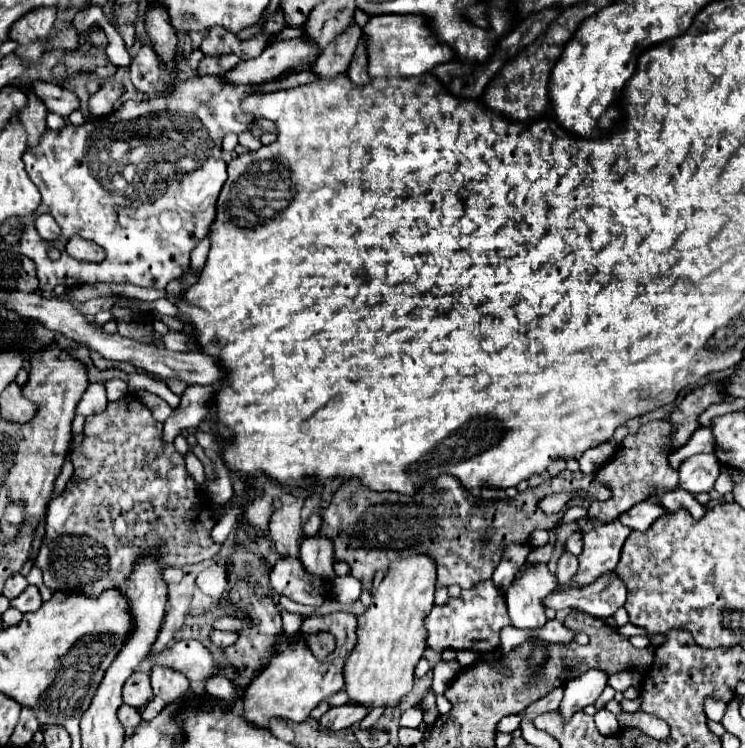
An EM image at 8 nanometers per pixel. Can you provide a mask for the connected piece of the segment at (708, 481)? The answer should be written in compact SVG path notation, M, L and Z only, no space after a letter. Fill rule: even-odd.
M696 454L686 458L682 464L682 482L680 486L692 494L710 492L722 470L722 464L714 454Z

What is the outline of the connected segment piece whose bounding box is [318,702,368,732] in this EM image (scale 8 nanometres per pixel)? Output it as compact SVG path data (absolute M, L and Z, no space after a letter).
M348 702L340 708L330 708L318 720L318 726L324 728L324 730L336 732L336 730L344 730L344 728L350 728L350 726L358 724L366 714L368 714L368 710L362 710L362 706L350 706L350 702Z

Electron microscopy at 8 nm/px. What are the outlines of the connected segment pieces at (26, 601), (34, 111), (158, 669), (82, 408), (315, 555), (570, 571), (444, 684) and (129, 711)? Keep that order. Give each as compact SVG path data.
M28 586L18 598L10 602L12 608L18 608L20 612L36 612L42 606L42 598L36 586Z
M28 96L30 98L30 104L26 106L26 110L20 114L20 124L26 128L26 134L28 134L28 146L34 148L38 146L40 142L40 136L44 134L46 130L46 106L40 98L34 98L34 96Z
M154 666L150 670L150 678L152 678L154 694L168 704L182 698L190 686L188 678L170 666Z
M90 384L80 400L80 404L76 406L76 414L78 416L90 416L90 414L100 414L106 408L108 400L106 400L106 392L104 392L104 384Z
M304 538L300 546L300 560L308 574L326 582L334 580L334 560L330 560L330 542L326 542L326 538Z
M564 552L564 556L558 560L558 568L556 568L556 578L562 586L570 586L572 578L578 570L578 558L570 552Z
M441 660L433 669L433 681L431 688L436 694L443 694L451 681L456 679L456 676L458 676L460 671L461 666L457 660Z
M126 704L120 706L118 718L120 718L120 724L122 724L126 730L132 730L132 728L136 728L136 726L140 724L140 714L138 714L138 710L132 708L132 706L126 706Z

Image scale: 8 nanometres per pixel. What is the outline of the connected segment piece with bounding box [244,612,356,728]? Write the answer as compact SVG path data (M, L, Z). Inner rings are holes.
M336 612L328 616L308 616L304 618L298 640L288 644L280 654L276 654L266 668L256 676L256 680L244 690L244 716L250 722L266 728L270 718L290 718L294 722L302 722L310 716L310 712L332 694L342 690L342 666L354 648L356 642L356 616L350 612ZM318 632L330 632L336 638L336 648L326 656L326 660L318 660L306 644L306 638Z

